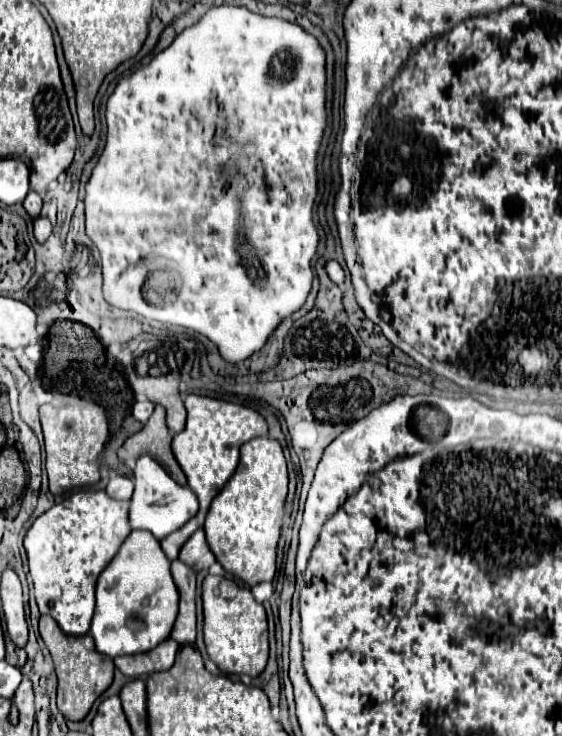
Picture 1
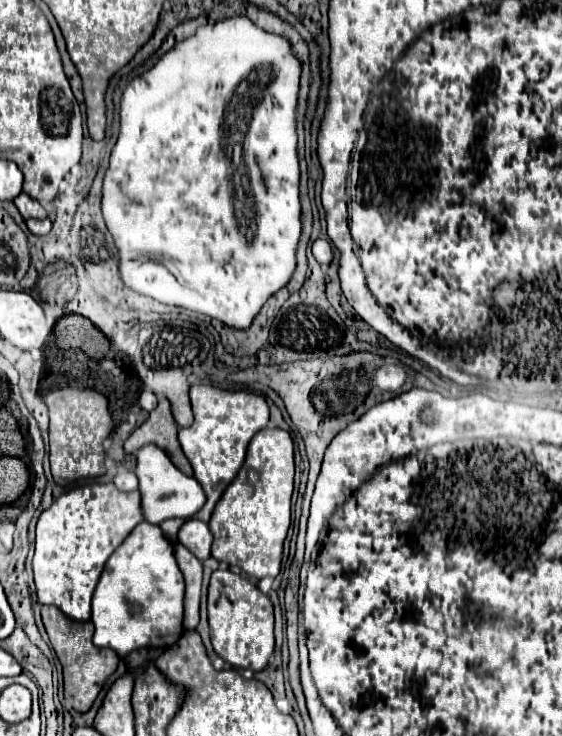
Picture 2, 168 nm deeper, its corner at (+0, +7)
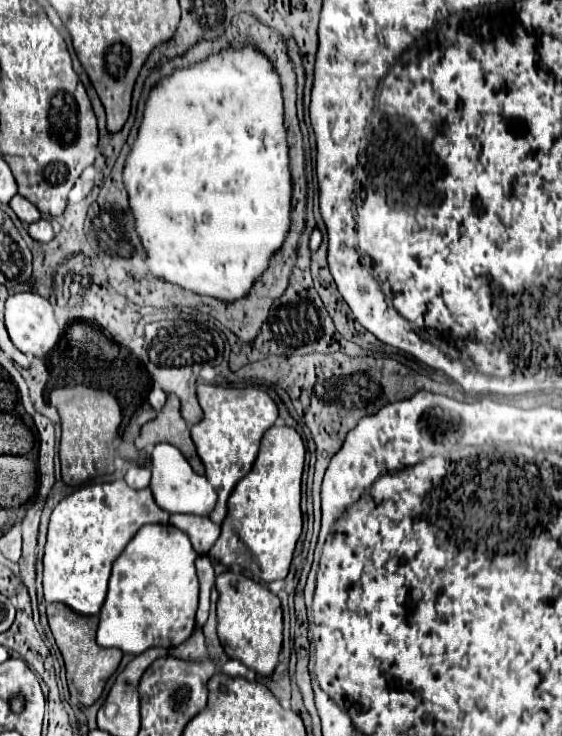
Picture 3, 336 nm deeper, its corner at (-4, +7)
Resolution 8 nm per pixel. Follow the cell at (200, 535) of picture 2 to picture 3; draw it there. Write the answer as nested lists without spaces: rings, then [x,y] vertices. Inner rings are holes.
[[[170,515],[170,523],[178,529],[186,531],[194,549],[200,555],[206,555],[210,547],[216,543],[220,535],[220,525],[212,523],[208,517],[192,517],[192,515]]]

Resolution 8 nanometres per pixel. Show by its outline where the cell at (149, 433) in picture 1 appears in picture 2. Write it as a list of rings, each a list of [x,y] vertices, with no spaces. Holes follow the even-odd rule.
[[[160,397],[158,407],[150,413],[150,417],[124,441],[124,451],[136,453],[142,445],[154,443],[166,451],[166,455],[172,459],[174,465],[178,465],[182,473],[192,475],[192,467],[184,457],[176,435],[178,435],[178,425],[170,413],[170,401],[166,397]]]

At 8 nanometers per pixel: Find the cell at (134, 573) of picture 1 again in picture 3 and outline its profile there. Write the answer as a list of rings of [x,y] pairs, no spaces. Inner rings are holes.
[[[144,525],[134,539],[126,545],[122,555],[114,561],[112,577],[108,585],[108,597],[100,609],[98,625],[98,645],[100,647],[118,647],[124,653],[144,653],[150,647],[172,649],[186,641],[194,629],[194,615],[198,607],[198,577],[194,561],[198,553],[194,551],[188,535],[174,525]]]

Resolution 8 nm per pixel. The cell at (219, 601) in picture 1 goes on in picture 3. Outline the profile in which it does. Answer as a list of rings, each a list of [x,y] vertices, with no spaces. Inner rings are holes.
[[[224,571],[216,577],[218,591],[218,637],[230,659],[238,659],[258,675],[272,675],[282,649],[282,607],[280,599],[262,583],[242,573]]]

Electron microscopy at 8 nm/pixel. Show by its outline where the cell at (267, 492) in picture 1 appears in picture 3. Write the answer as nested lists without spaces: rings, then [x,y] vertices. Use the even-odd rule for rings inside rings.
[[[284,425],[272,427],[264,433],[252,471],[234,487],[228,499],[228,515],[222,523],[222,533],[208,551],[212,561],[226,567],[246,567],[266,583],[286,579],[296,541],[302,535],[300,481],[304,457],[306,447],[296,429]]]

